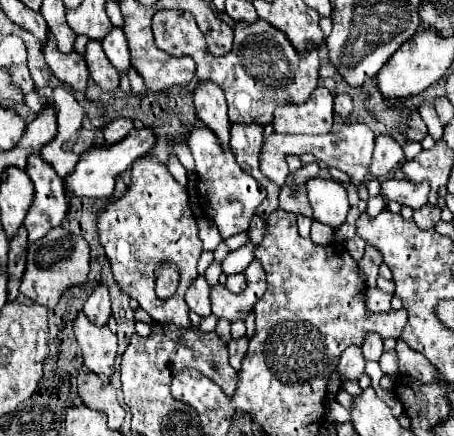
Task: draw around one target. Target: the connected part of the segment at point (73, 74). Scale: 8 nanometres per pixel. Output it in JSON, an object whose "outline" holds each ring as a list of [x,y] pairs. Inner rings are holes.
{"outline":[[[51,32],[47,34],[47,42],[43,46],[43,52],[45,52],[45,60],[51,68],[51,72],[59,80],[71,84],[71,88],[75,88],[79,92],[85,92],[89,72],[87,72],[87,66],[85,66],[85,58],[81,54],[77,54],[77,52],[71,52],[71,54],[59,52]]]}

